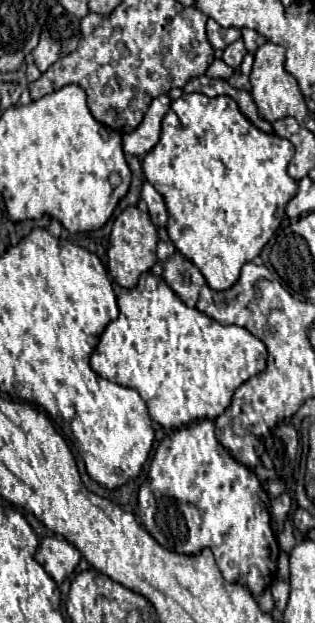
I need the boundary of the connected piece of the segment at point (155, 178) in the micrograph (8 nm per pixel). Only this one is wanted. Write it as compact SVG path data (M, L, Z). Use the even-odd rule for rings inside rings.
M184 94L180 96L180 100L172 102L172 112L168 112L162 120L162 134L160 134L160 140L158 144L144 156L142 160L142 168L144 168L144 176L146 180L162 194L164 202L166 202L166 208L170 212L170 218L168 218L168 236L170 240L174 242L174 246L178 248L178 252L188 258L190 262L194 262L194 266L202 272L202 276L206 278L208 286L212 290L228 290L240 276L240 268L254 260L260 250L266 246L266 242L272 238L272 234L276 232L276 228L280 226L282 218L284 218L284 206L288 204L288 200L296 194L296 180L288 176L286 168L288 168L288 162L292 160L292 142L288 142L286 138L280 138L276 134L264 134L262 130L256 130L256 126L252 126L252 122L248 122L248 118L244 118L244 114L240 114L238 110L238 104L230 98L230 96L204 96L204 94ZM174 110L190 110L190 122L184 126L180 122L180 116L174 112Z

